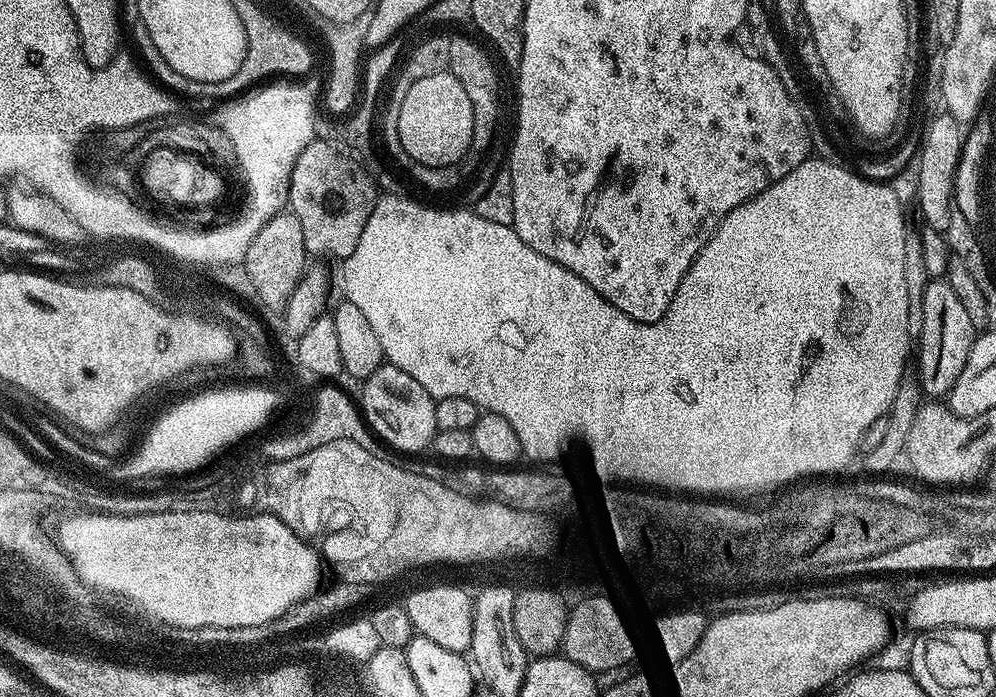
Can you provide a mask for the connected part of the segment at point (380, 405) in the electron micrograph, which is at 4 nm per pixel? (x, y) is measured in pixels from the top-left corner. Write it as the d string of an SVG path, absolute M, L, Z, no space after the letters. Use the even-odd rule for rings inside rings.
M383 363L370 378L363 381L358 404L367 426L389 449L400 452L420 452L431 445L432 437L438 431L434 410L436 401L410 374L398 370L393 364Z

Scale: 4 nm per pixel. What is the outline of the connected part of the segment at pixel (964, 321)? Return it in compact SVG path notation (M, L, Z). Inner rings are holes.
M929 279L922 298L922 328L918 337L920 343L918 383L925 397L947 397L954 382L958 382L958 374L962 374L962 366L966 366L966 358L970 358L972 342L977 335L977 329L970 322L970 314L966 314L962 302L958 302L958 294L954 294L947 279Z

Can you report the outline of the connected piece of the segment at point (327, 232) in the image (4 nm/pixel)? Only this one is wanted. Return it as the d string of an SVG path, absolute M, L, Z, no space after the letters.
M313 139L293 162L287 179L287 207L302 226L305 253L312 258L333 256L337 262L347 260L362 238L362 230L377 199L377 189L364 180L347 160L341 160L322 146L322 139Z

